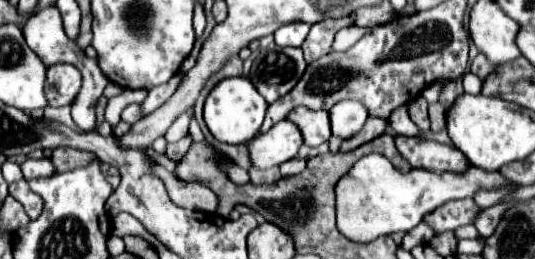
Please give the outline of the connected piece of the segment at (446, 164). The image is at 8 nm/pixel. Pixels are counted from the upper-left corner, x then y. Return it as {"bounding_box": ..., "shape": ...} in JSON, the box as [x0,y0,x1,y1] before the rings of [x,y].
{"bounding_box":[395,136,469,172],"shape":[[[397,136],[395,144],[397,144],[397,150],[413,168],[427,168],[435,172],[445,172],[445,170],[461,172],[469,168],[467,158],[457,148],[449,148],[439,142]]]}

